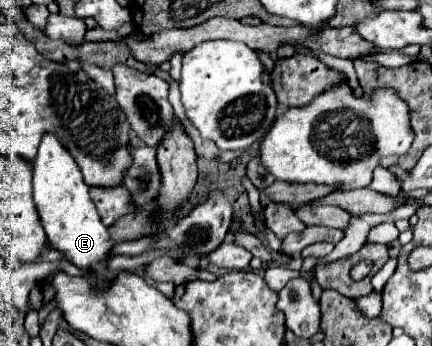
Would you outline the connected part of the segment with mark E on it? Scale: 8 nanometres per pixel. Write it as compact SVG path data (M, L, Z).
M44 133L38 153L34 157L34 203L44 225L48 243L62 251L70 263L80 269L96 269L104 271L104 259L108 257L114 241L108 235L106 225L102 225L98 211L90 199L88 185L82 181L82 173L74 157L64 149L64 145L56 139L54 133Z

